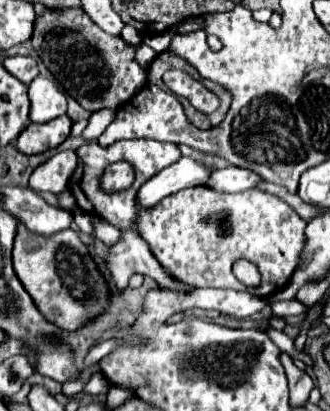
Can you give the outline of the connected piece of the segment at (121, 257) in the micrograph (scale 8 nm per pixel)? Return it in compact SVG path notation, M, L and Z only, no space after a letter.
M133 228L121 230L119 240L109 246L105 266L111 272L111 282L117 290L127 288L127 274L141 272L143 276L154 279L159 287L171 288L171 290L191 290L189 286L177 282L175 278L169 278L159 262L153 258L147 242L141 238L141 234Z

